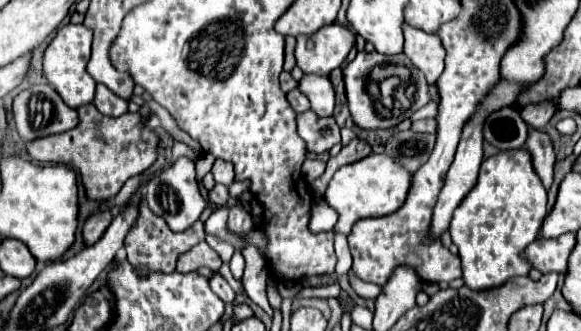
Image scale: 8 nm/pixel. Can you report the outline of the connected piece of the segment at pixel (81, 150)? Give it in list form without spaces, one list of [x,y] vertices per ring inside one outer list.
[[[83,105],[77,109],[79,125],[71,131],[39,137],[27,143],[27,153],[39,163],[63,163],[77,169],[83,177],[83,185],[91,199],[111,199],[119,193],[129,177],[139,175],[157,157],[157,135],[151,127],[141,127],[137,113],[123,113],[119,117],[107,117],[97,111],[95,105]]]

